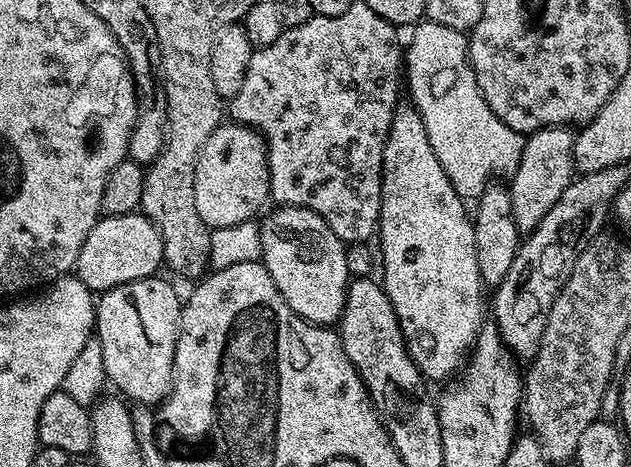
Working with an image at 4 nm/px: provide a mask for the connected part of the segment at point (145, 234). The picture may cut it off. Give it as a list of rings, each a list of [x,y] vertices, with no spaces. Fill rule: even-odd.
[[[133,212],[113,218],[104,216],[94,224],[90,236],[86,236],[82,252],[78,252],[74,274],[88,290],[103,292],[134,280],[153,277],[159,271],[156,269],[161,269],[163,261],[162,236],[143,213]]]

